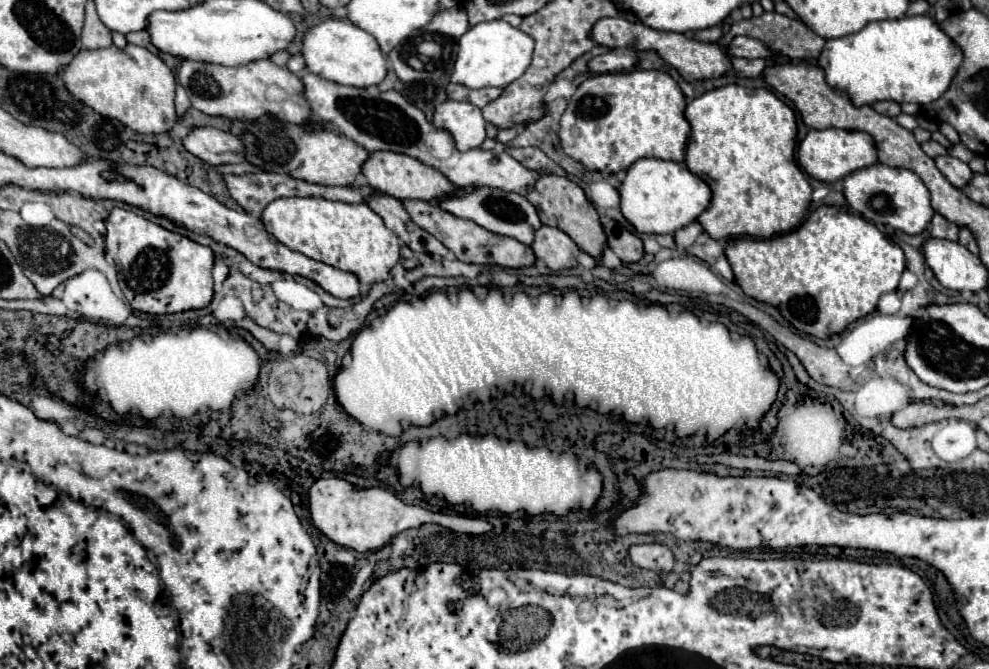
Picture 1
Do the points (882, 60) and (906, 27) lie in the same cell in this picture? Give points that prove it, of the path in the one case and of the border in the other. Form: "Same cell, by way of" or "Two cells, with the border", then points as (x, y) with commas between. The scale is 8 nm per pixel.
Same cell, by way of (900, 47)

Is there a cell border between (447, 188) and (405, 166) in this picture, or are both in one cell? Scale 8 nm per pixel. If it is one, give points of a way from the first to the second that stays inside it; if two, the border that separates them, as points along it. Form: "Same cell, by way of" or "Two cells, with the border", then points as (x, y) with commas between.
Same cell, by way of (417, 172)

